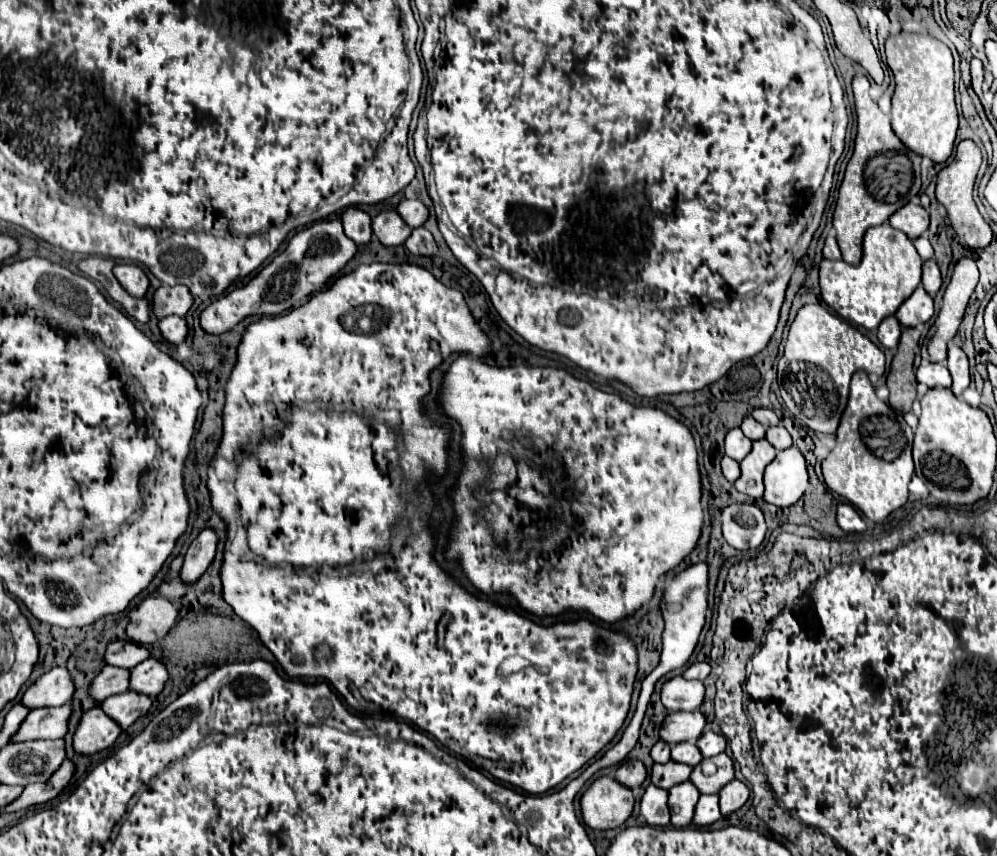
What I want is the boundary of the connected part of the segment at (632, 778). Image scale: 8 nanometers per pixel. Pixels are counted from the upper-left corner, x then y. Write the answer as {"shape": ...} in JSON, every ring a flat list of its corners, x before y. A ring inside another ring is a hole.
{"shape":[[626,760,618,768,616,778,628,788,638,788,646,780,646,766,640,760]]}

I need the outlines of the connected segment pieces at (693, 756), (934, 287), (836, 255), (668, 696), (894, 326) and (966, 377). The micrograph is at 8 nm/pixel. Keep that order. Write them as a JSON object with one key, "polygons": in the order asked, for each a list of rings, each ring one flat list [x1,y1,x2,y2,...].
{"polygons":[[[678,742,672,746,672,760,696,766,702,762,702,752,698,752,698,746,692,742]],[[926,260,922,266,922,286,930,296,936,296,936,292,940,290,942,278,940,278,940,268,936,264,936,260]],[[828,236,826,238,824,258,828,258,828,260,842,260,842,254,840,254,840,248,838,248,838,242,836,242,834,236]],[[674,676,662,686,662,704,668,708,668,712,698,710,702,700,704,700,704,684,698,680]],[[890,316,890,318,884,318,878,326,878,340,882,346,886,346,888,350,894,350,898,346,898,340,900,340,900,334,902,334,902,326,898,324,896,316]],[[952,340,948,344,948,370,952,374,952,392,956,396,962,396,962,392,970,386,970,368,964,350]]]}

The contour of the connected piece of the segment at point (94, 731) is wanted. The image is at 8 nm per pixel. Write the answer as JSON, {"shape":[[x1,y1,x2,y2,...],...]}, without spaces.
{"shape":[[100,706,88,710,74,734,74,750,80,754,94,754,104,748,110,748,116,738,122,734,122,728,102,712]]}

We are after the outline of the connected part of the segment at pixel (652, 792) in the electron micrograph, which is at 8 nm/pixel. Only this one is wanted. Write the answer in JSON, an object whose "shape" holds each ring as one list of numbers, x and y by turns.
{"shape":[[650,784,642,796,640,812,650,826,668,826,670,824,670,810,668,810,668,790]]}

